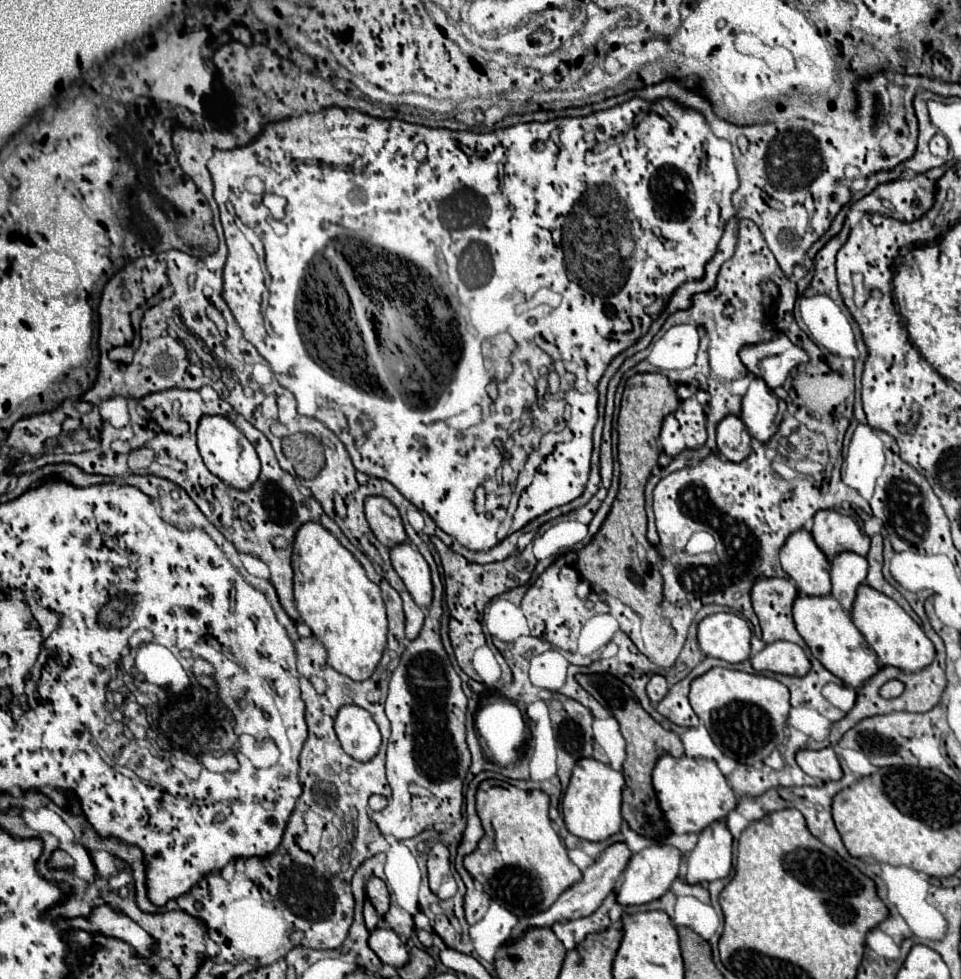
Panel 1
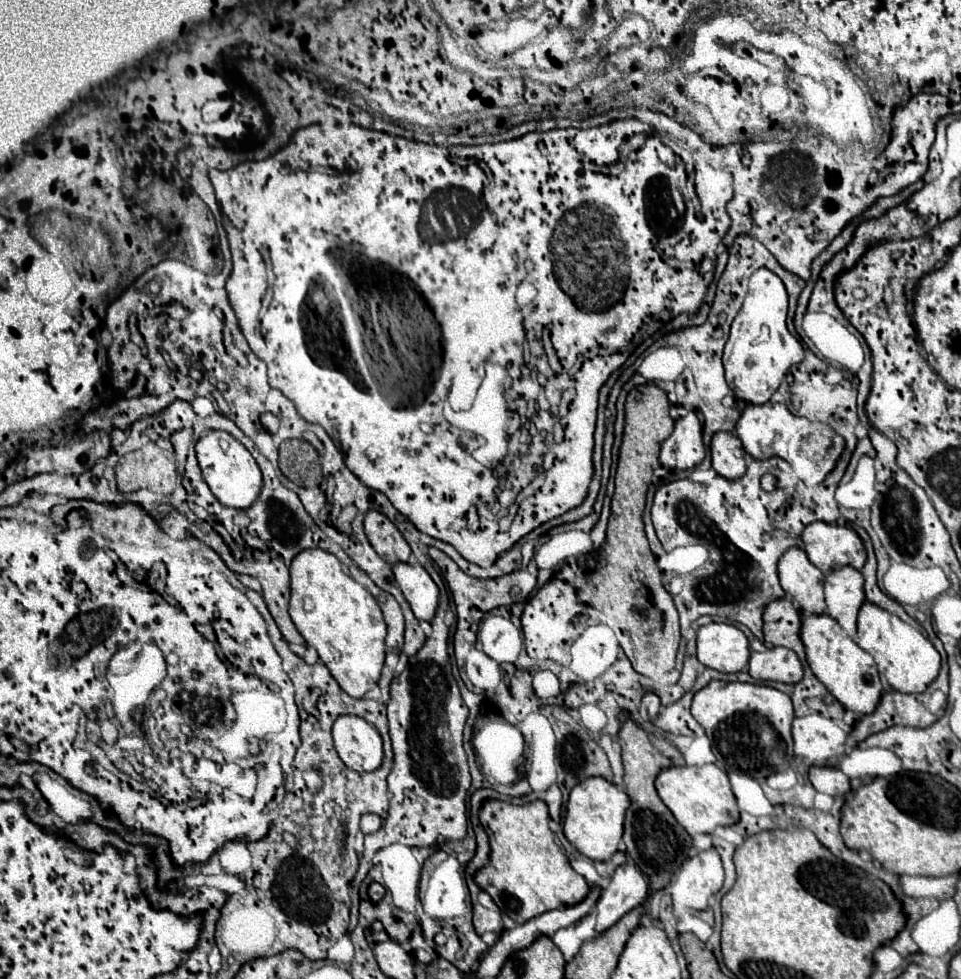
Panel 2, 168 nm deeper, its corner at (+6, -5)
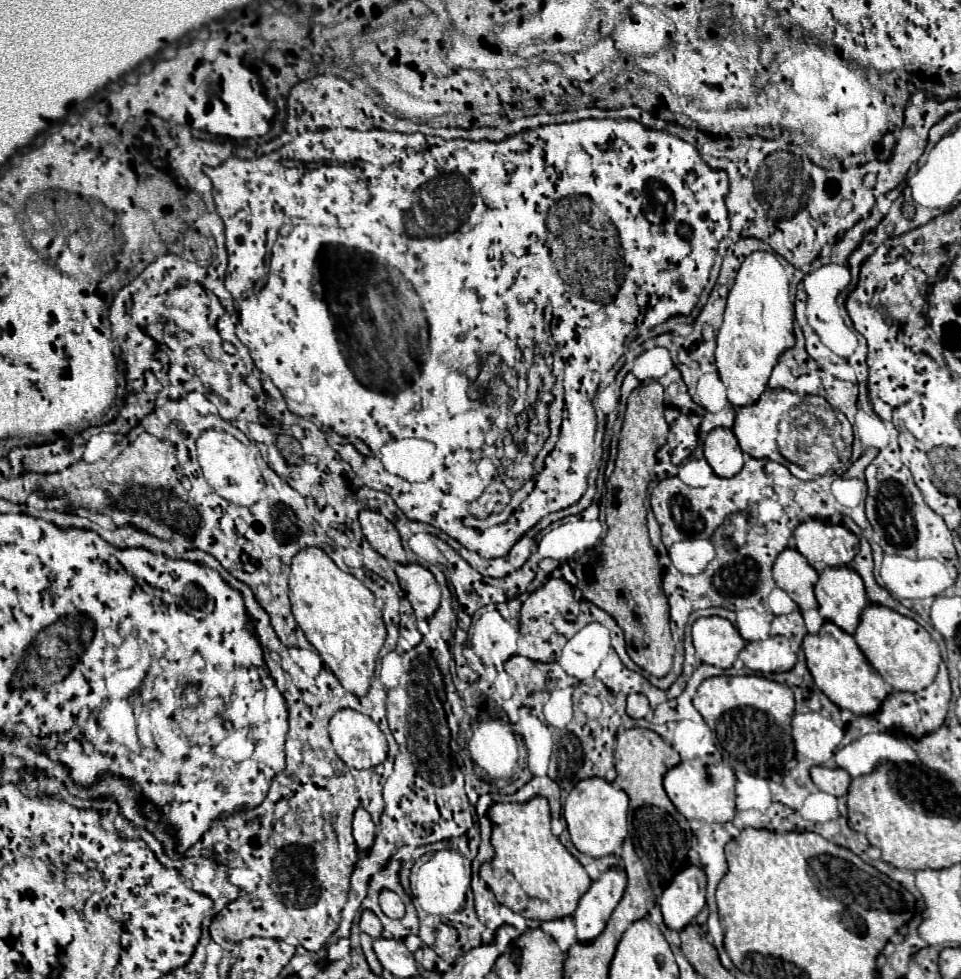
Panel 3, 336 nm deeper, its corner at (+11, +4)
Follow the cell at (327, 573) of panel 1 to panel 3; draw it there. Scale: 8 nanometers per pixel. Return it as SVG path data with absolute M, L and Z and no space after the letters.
M304 549L290 565L288 597L290 611L312 651L330 667L348 693L364 697L376 671L378 651L386 641L386 625L370 589L340 571L322 549Z

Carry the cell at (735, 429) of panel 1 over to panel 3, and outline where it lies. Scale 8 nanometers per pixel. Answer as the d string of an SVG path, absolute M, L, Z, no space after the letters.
M714 429L706 435L704 461L708 463L712 473L722 479L730 479L742 469L744 455L738 449L738 443L736 443L732 431Z

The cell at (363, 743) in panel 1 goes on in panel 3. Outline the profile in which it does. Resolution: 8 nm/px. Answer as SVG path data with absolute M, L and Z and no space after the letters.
M342 709L338 711L332 721L330 721L330 741L336 751L336 755L342 759L346 767L352 769L370 769L380 763L384 763L388 755L388 741L378 723L374 723L370 717L364 713L352 711L352 709Z

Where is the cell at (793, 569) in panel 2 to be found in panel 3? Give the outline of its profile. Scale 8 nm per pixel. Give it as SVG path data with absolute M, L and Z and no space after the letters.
M782 551L774 563L772 575L776 587L788 595L800 611L818 609L818 602L814 599L814 585L818 575L796 551Z

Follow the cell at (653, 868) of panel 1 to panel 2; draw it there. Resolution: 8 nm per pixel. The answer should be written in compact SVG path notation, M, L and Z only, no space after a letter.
M621 864L611 884L601 892L597 900L597 932L613 926L621 916L643 904L649 896L649 880L639 872L635 864Z

